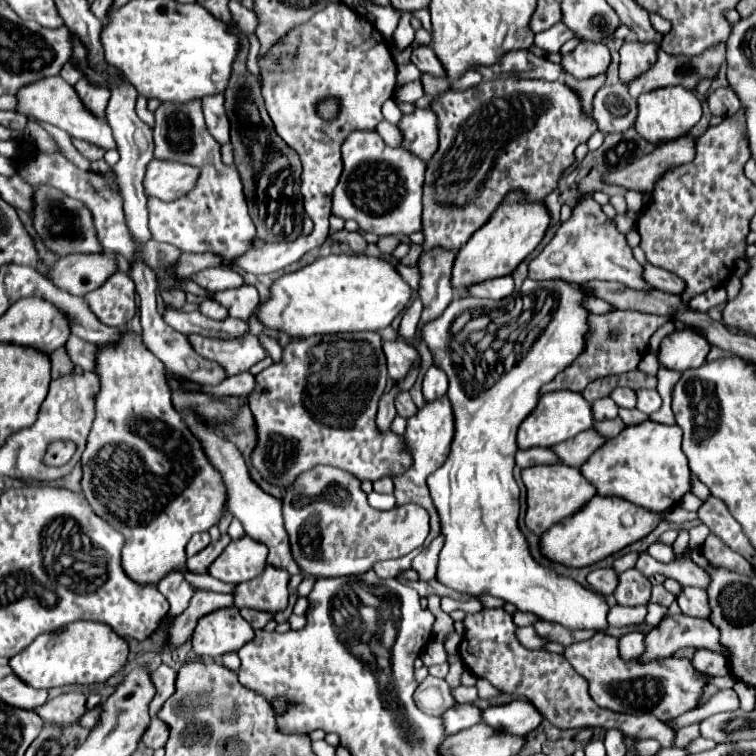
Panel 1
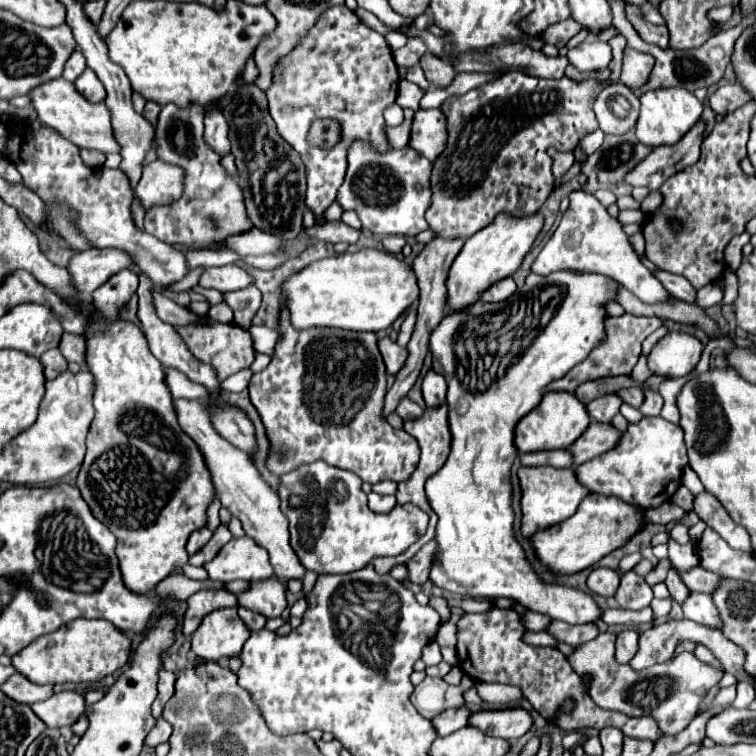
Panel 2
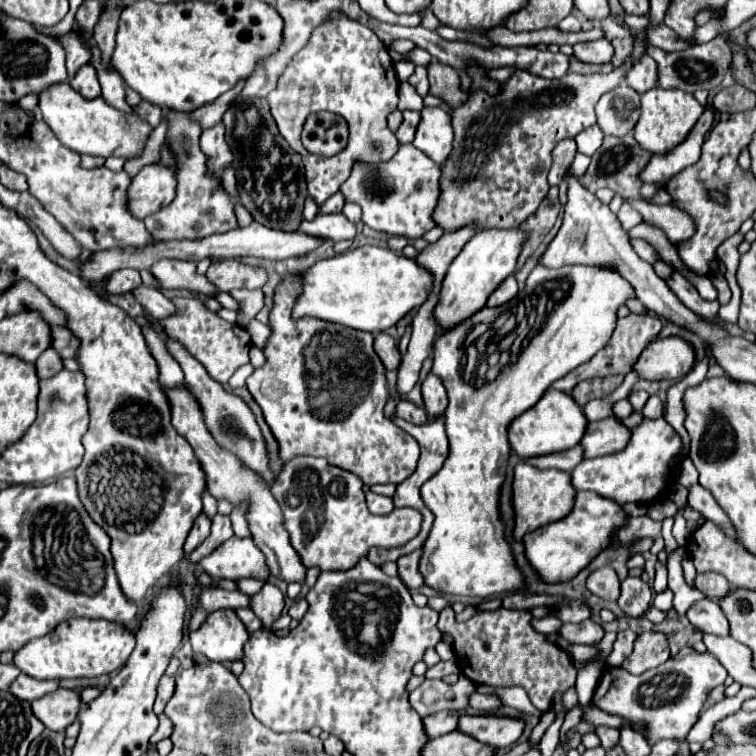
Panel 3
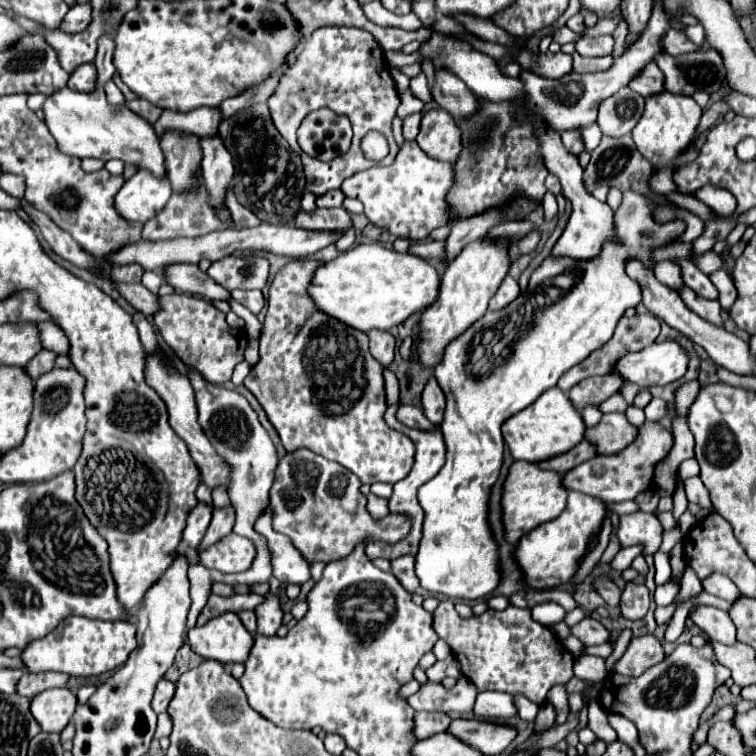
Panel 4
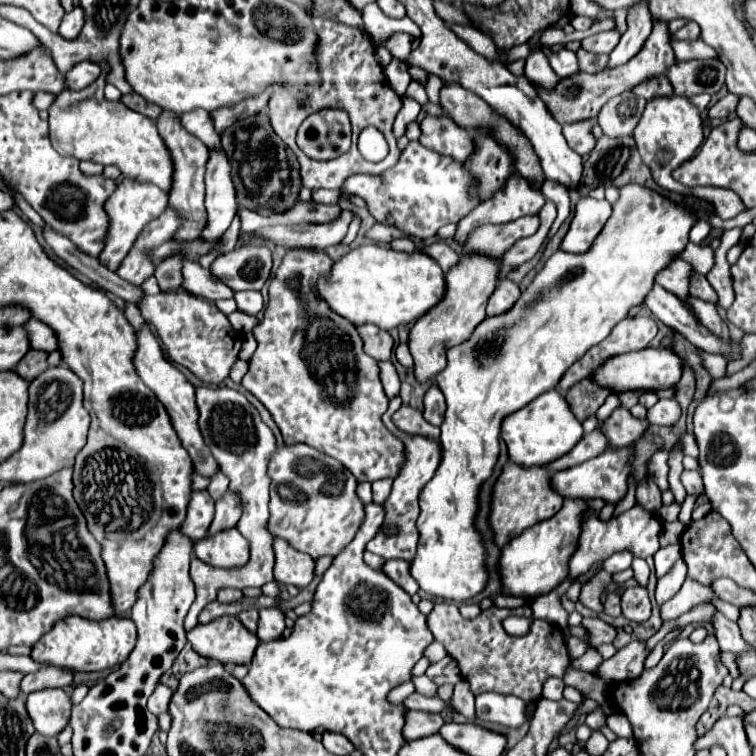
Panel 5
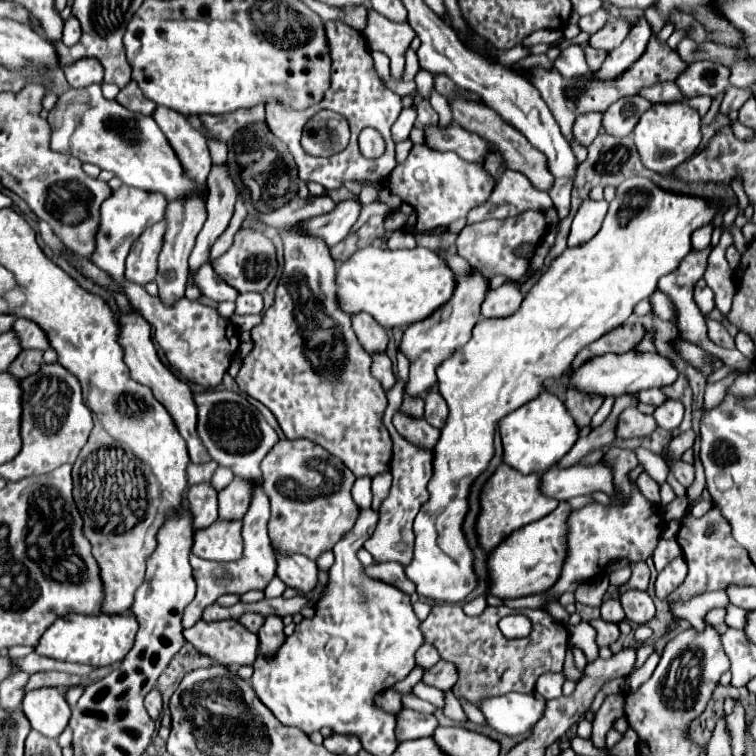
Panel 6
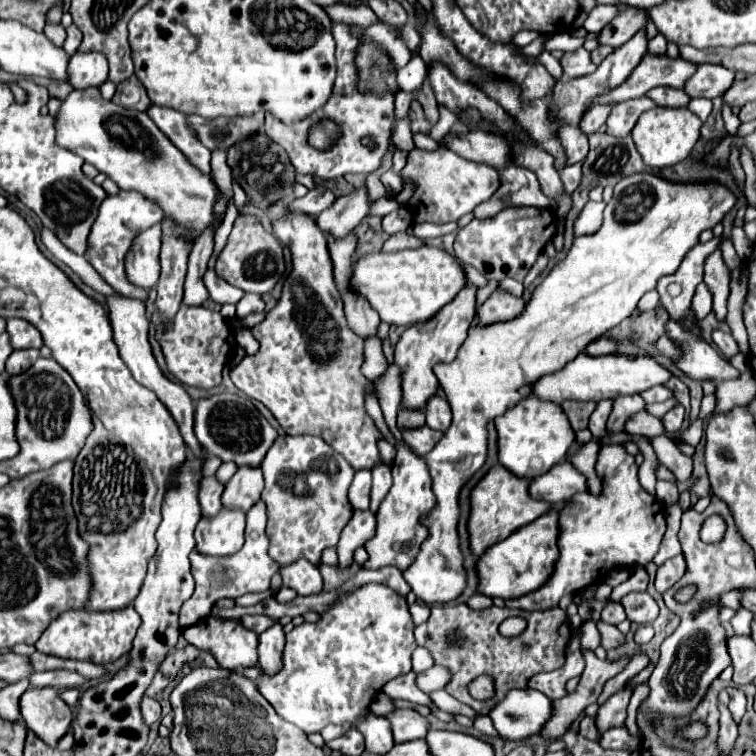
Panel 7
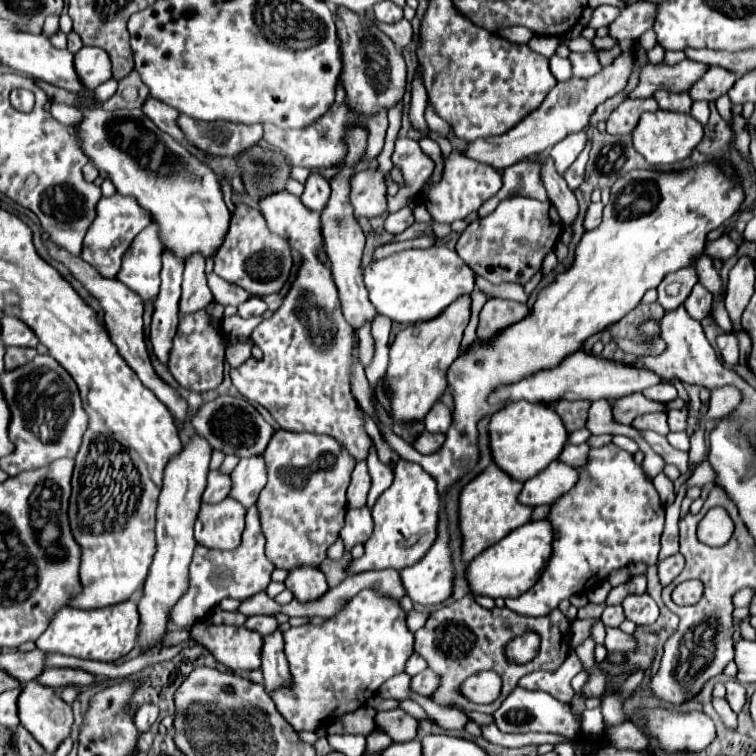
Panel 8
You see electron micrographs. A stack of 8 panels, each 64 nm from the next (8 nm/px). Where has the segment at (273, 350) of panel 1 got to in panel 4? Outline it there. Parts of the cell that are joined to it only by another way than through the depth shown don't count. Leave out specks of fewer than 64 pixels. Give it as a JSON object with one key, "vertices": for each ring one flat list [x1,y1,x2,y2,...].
{"vertices":[[232,298,228,300,230,302,230,306,232,306,232,310,246,322,246,332,250,334,250,336,254,336,254,338,258,338,258,332,260,332,260,328,262,328,262,324,258,322,258,318,252,314,252,312,248,312,242,304,238,304,238,302,234,302]]}

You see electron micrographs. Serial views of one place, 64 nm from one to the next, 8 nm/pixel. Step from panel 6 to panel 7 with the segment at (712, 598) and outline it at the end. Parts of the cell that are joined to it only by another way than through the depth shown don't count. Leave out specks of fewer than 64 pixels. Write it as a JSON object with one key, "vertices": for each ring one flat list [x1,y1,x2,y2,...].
{"vertices":[[732,590,732,592,724,594,720,602,722,602,724,606,728,606,728,608,734,608,734,610,738,610,738,608,742,606,742,592,744,592,744,590]]}

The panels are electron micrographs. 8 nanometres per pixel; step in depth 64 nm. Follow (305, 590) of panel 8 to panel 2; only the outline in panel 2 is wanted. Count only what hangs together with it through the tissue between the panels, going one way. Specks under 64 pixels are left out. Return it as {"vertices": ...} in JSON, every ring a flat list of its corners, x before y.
{"vertices":[[176,398,174,400,174,408,176,408,176,416,178,416,178,424,180,428,198,444,206,466,210,470,212,482,214,482,214,490,216,490,216,498,222,502,222,506,226,506,232,516,236,516,246,534,256,540,258,546,266,548,270,554,270,564,274,568,274,576,278,578,302,578,306,568,298,562,298,556,294,554,292,546,290,546,290,538,288,538,288,520,284,518,282,510,280,510,280,500,278,494,268,486,268,482,262,478,262,474,256,470,256,466,250,462,250,458,246,458,246,454,242,454,242,450,230,446,224,438,220,438,216,434,216,430,210,424,210,414,206,410,206,406,202,402,196,400,188,400,188,398]]}

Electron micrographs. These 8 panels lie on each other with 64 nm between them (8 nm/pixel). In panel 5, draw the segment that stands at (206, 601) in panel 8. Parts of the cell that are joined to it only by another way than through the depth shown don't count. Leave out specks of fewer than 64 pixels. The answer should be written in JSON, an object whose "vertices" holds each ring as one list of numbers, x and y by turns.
{"vertices":[[198,388,196,390,196,404,198,404,198,424,204,436,204,442,212,450,220,470,230,478,230,490,238,492,244,502,242,518,238,520,240,534,250,544,250,560,244,566,236,568,216,568,198,558,192,558,190,576,196,586,196,600,190,606,190,612,184,618,184,628,190,630,198,624,200,610,216,600,220,588,262,588,264,584,272,582,272,568,274,568,274,550,272,550,272,534,268,532,268,486,270,478,266,476,266,466,270,454,276,450,276,438,272,430,262,422,258,410,244,398,244,394,232,388]]}

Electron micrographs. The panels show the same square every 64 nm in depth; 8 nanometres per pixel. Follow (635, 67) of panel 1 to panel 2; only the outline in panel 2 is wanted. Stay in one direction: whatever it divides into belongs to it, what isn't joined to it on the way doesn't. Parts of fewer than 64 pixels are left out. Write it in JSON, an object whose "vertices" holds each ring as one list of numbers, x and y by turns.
{"vertices":[[626,48,620,80,628,88,636,90,648,82,652,68,654,68,654,58,650,54,642,54,642,52,636,52,632,48]]}

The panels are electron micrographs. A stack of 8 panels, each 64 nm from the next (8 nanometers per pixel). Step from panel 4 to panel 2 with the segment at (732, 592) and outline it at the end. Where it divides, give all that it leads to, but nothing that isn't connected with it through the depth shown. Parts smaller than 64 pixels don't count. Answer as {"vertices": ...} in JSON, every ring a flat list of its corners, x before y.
{"vertices":[[696,566,690,572,682,572,682,580,684,584,692,590,692,592,704,592,704,594,714,594,720,582,720,576,708,570,702,570,700,566]]}

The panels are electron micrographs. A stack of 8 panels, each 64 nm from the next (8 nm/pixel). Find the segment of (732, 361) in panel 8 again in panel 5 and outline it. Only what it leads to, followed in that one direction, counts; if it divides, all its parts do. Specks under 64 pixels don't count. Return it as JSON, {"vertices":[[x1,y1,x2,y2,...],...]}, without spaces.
{"vertices":[[692,296,688,298,688,302,690,302,690,306,694,308,694,312,696,312,696,316,700,318,700,322,702,322,714,336,718,336,722,342,730,342,728,326,726,326,726,322,718,316,714,304,708,304,708,302,698,300,698,298,692,298]]}

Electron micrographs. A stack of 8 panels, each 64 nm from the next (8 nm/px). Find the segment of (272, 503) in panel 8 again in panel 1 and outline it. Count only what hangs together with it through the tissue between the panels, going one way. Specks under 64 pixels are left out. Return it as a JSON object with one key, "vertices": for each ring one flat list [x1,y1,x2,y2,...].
{"vertices":[[334,466,302,472,286,486,282,504,294,560,304,574,316,578,362,574,380,560,412,552,428,536,428,512,422,506,404,504,388,512,374,510,360,488,360,480]]}

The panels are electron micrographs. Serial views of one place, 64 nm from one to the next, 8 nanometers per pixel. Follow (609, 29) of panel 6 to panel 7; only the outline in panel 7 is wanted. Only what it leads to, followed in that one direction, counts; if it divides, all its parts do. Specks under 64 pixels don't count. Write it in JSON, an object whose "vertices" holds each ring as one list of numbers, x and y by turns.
{"vertices":[[626,6,602,32,600,32,600,44,608,44,608,46,622,46,624,42,628,42,638,30,644,30,648,24,648,10,644,8,636,8,636,6]]}

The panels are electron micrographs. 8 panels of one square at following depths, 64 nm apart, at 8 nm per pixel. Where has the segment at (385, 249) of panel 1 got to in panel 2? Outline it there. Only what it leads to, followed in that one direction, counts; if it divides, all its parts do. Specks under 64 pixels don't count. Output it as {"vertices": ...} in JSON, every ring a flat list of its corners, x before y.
{"vertices":[[386,236,386,238,382,240,382,244,384,244,384,248,386,248,388,252,400,254,402,248,404,248,404,244,406,244,406,238,402,238,402,236]]}

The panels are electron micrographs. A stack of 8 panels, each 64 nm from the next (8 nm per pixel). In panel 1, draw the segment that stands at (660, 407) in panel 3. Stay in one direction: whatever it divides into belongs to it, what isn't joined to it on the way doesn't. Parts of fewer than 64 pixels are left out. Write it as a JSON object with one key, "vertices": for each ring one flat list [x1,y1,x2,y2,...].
{"vertices":[[638,390,638,410,640,412,644,412,644,414,654,414,654,412,658,412,660,410,660,406,662,406,662,400,660,400,660,396,658,396,658,392,656,390]]}

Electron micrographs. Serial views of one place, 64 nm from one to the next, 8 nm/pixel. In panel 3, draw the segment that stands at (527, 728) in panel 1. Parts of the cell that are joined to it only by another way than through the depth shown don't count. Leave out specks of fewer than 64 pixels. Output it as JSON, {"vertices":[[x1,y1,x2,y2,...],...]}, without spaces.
{"vertices":[[462,714,458,720,458,730,476,738,478,742,492,746,496,750,514,744,524,730,522,720,514,718,498,718,498,716,466,716]]}

